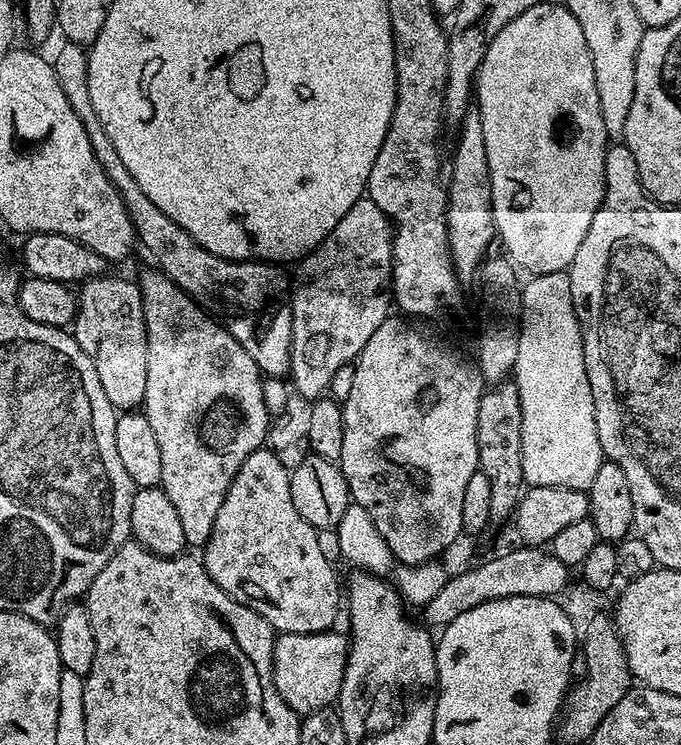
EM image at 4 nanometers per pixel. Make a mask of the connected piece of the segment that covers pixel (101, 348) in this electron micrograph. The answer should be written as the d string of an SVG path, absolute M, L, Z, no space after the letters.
M105 274L83 281L78 292L74 317L74 335L78 346L94 362L98 382L106 390L112 407L117 410L136 410L144 403L146 394L146 358L148 331L142 310L139 283Z

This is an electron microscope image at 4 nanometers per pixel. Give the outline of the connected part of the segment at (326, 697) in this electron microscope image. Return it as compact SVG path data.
M336 630L314 634L282 632L277 635L272 655L272 677L278 694L282 694L290 710L307 714L337 703L348 661L349 643L349 637L339 636Z

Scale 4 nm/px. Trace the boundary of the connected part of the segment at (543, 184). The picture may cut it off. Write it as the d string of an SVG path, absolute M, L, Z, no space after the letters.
M542 2L538 6L530 6L530 10L518 14L518 18L514 18L509 24L502 26L502 30L498 30L474 77L474 106L480 111L482 135L486 137L486 162L490 166L492 191L492 217L496 223L499 243L504 243L503 251L517 269L525 268L532 276L565 271L574 262L574 254L578 254L578 246L582 246L582 238L586 238L586 230L590 230L590 222L594 222L594 214L604 197L604 167L610 147L606 122L602 122L602 106L598 102L598 82L594 82L594 62L590 58L590 46L586 46L586 34L582 34L582 26L578 18L574 18L567 3Z

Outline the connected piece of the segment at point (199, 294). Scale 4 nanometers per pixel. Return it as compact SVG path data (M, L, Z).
M63 41L61 45L51 63L55 77L58 78L62 92L69 99L70 106L86 127L94 156L102 170L106 171L111 184L118 190L141 245L144 244L155 259L153 261L160 271L165 272L192 300L209 311L216 310L230 317L226 320L228 331L246 350L246 354L254 358L264 376L287 377L292 370L293 334L289 277L286 278L279 269L281 267L272 262L230 260L211 254L142 193L138 182L134 181L129 170L123 165L122 158L118 156L101 120L94 112L90 99L88 56L85 47L68 41Z

